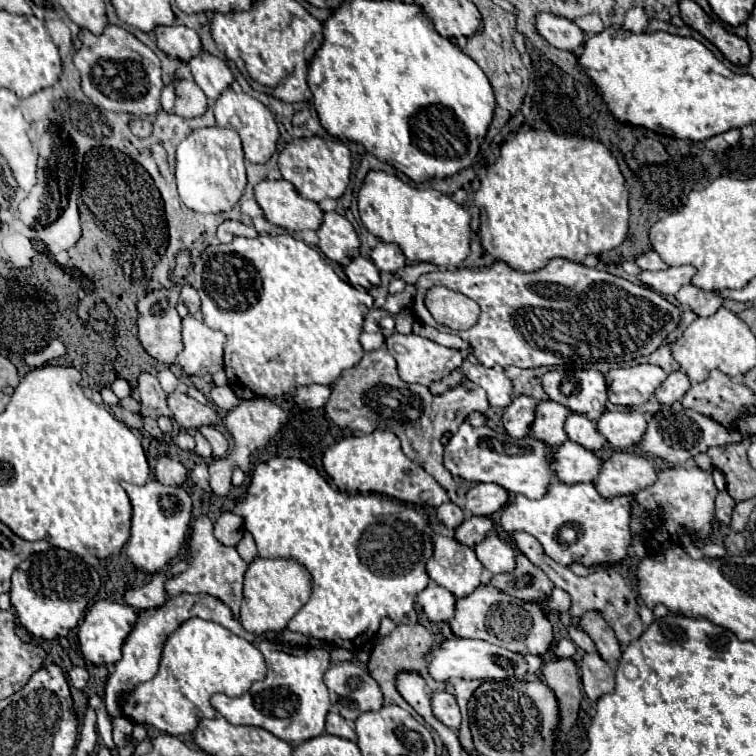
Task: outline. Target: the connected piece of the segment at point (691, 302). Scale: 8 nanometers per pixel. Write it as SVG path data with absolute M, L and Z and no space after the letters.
M683 285L683 287L675 293L675 299L679 301L679 305L681 305L681 307L691 309L693 313L703 315L703 317L713 315L719 307L727 307L727 309L731 309L731 311L735 311L735 313L739 313L741 309L745 309L745 307L751 307L751 305L753 305L753 303L725 301L725 299L721 299L721 297L719 297L719 293L713 293L713 291L705 293L705 291L699 291L697 287L691 287L691 285Z

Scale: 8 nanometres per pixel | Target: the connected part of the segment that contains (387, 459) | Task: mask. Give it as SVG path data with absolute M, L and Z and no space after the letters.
M373 431L361 437L347 437L331 445L323 455L323 467L335 481L339 491L345 493L383 493L405 503L439 507L447 503L447 491L431 479L415 461L407 459L401 451L401 441L391 431Z

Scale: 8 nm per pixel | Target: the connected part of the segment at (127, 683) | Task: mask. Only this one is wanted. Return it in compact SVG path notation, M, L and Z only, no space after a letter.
M177 595L173 599L169 599L163 607L157 607L157 609L147 609L147 611L141 611L139 613L139 619L137 619L137 625L133 627L131 635L125 639L123 643L123 649L121 649L121 659L115 663L115 671L109 675L107 679L107 685L105 685L105 709L107 709L107 715L109 719L117 719L121 717L121 699L123 695L129 695L133 693L133 689L139 685L139 683L145 683L149 681L157 669L159 669L159 661L161 661L161 651L163 651L163 645L167 641L167 637L187 619L191 617L201 617L201 619L209 619L209 621L215 621L227 629L231 629L235 635L247 639L247 641L257 641L257 639L267 639L267 641L279 641L281 639L281 631L265 631L263 635L253 635L249 631L243 629L243 625L233 619L229 607L225 603L219 603L217 599L211 599L209 595Z

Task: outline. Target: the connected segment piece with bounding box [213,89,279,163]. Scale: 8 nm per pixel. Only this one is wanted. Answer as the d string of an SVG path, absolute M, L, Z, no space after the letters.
M227 89L213 105L215 111L215 119L217 119L217 127L229 127L231 117L237 117L241 121L241 127L237 129L241 141L243 141L243 151L245 151L245 159L249 159L251 163L267 163L271 159L271 155L277 151L277 139L279 139L279 129L277 123L271 115L271 111L257 99L253 99L247 93L237 93L233 89Z

